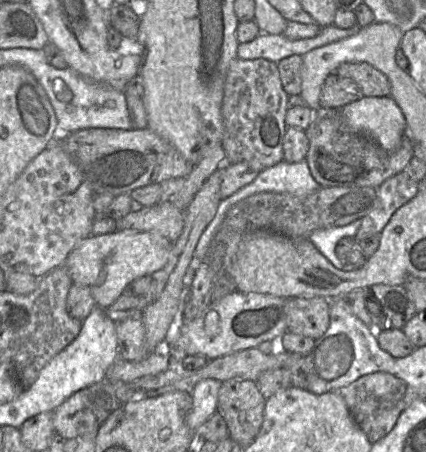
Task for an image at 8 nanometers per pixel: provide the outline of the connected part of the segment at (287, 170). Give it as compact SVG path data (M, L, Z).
M306 158L297 163L281 161L280 163L277 163L269 168L263 169L251 183L245 185L235 193L220 201L214 218L207 225L197 243L194 251L194 259L205 259L211 241L222 224L228 210L239 201L260 192L283 192L296 196L303 196L316 191L319 187L319 184L316 182L310 172Z

